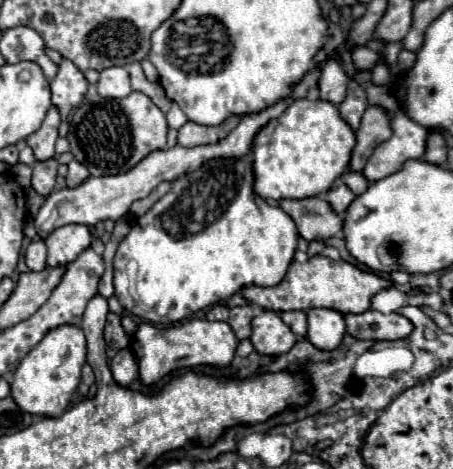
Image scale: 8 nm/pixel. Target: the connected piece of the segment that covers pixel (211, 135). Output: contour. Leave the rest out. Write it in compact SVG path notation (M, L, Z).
M233 116L229 120L225 120L219 126L201 126L195 122L185 122L179 128L179 144L183 146L195 146L195 144L213 144L215 140L221 140L223 136L227 136L227 132L231 132L231 128L235 128L239 124L241 116Z

